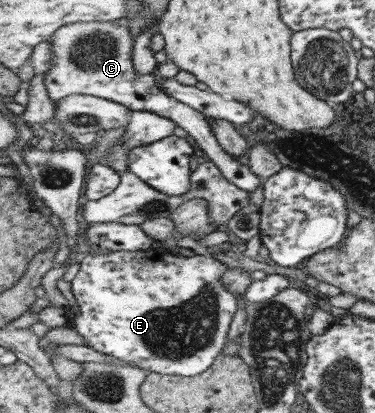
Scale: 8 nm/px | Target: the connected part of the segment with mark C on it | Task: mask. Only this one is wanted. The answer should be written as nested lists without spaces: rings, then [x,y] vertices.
[[[109,20],[108,22],[92,21],[92,22],[76,22],[74,24],[68,24],[63,26],[54,35],[51,36],[51,43],[54,47],[54,57],[52,57],[53,67],[47,74],[46,86],[50,98],[56,104],[60,99],[66,98],[66,96],[72,96],[75,94],[87,94],[90,96],[99,96],[119,102],[120,104],[127,105],[132,111],[150,111],[165,116],[177,122],[183,130],[195,140],[201,150],[217,165],[223,172],[223,175],[228,180],[232,181],[232,184],[239,186],[240,188],[247,190],[249,193],[254,192],[256,188],[264,186],[262,180],[257,174],[252,172],[249,165],[240,164],[238,159],[235,159],[220,143],[208,122],[206,115],[198,112],[195,108],[184,104],[184,101],[178,100],[173,96],[170,96],[161,86],[159,86],[159,80],[163,78],[158,75],[152,74],[137,74],[134,68],[134,40],[132,38],[132,32],[130,24],[125,25],[118,24],[116,20]]]

